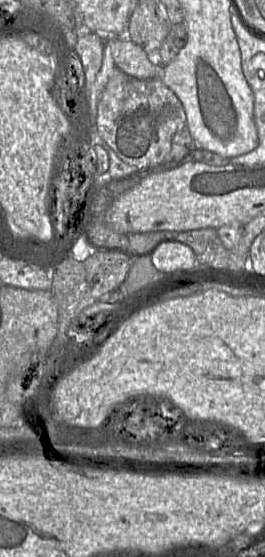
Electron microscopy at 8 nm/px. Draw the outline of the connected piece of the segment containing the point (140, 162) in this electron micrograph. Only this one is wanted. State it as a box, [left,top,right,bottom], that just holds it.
[97,67,187,170]

